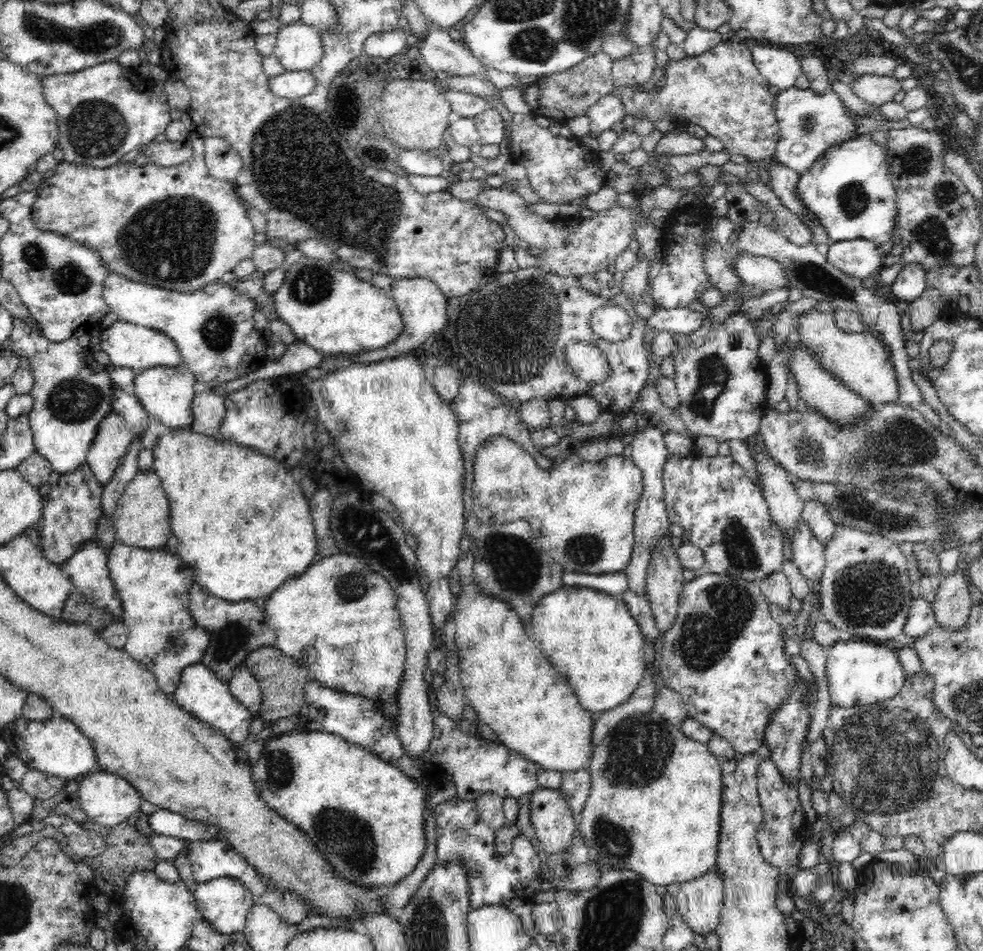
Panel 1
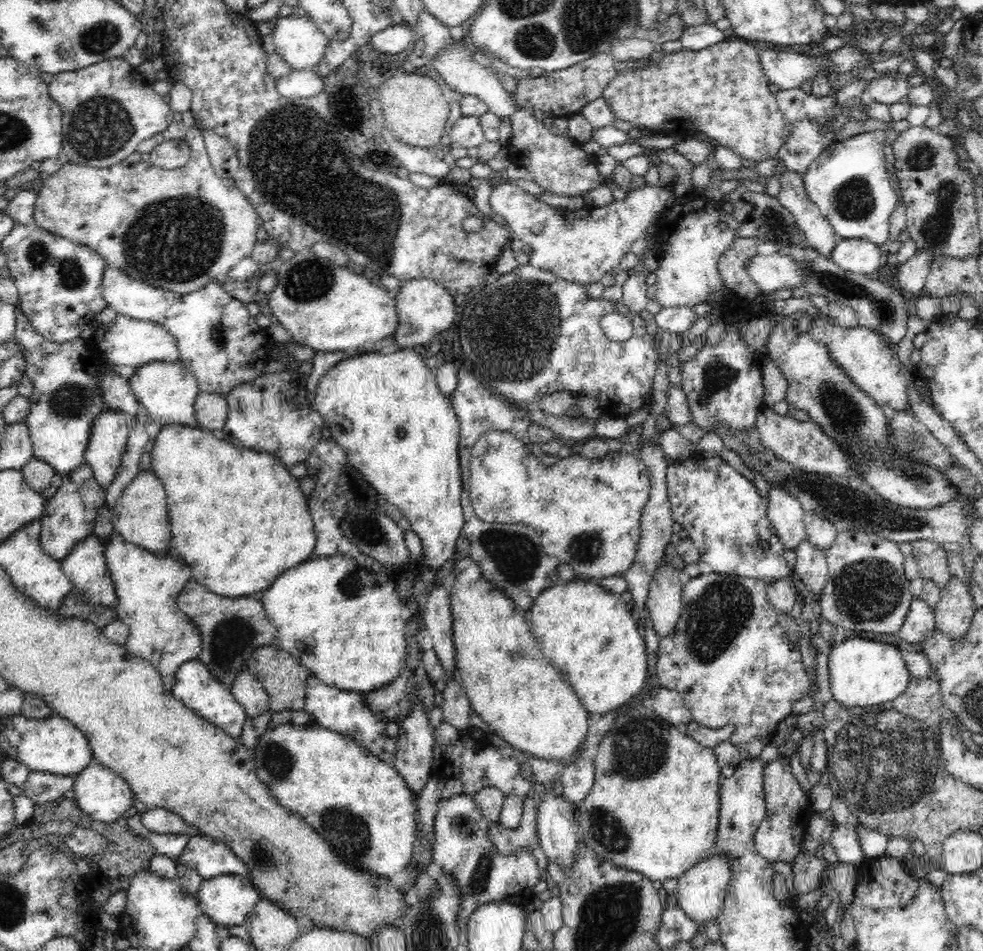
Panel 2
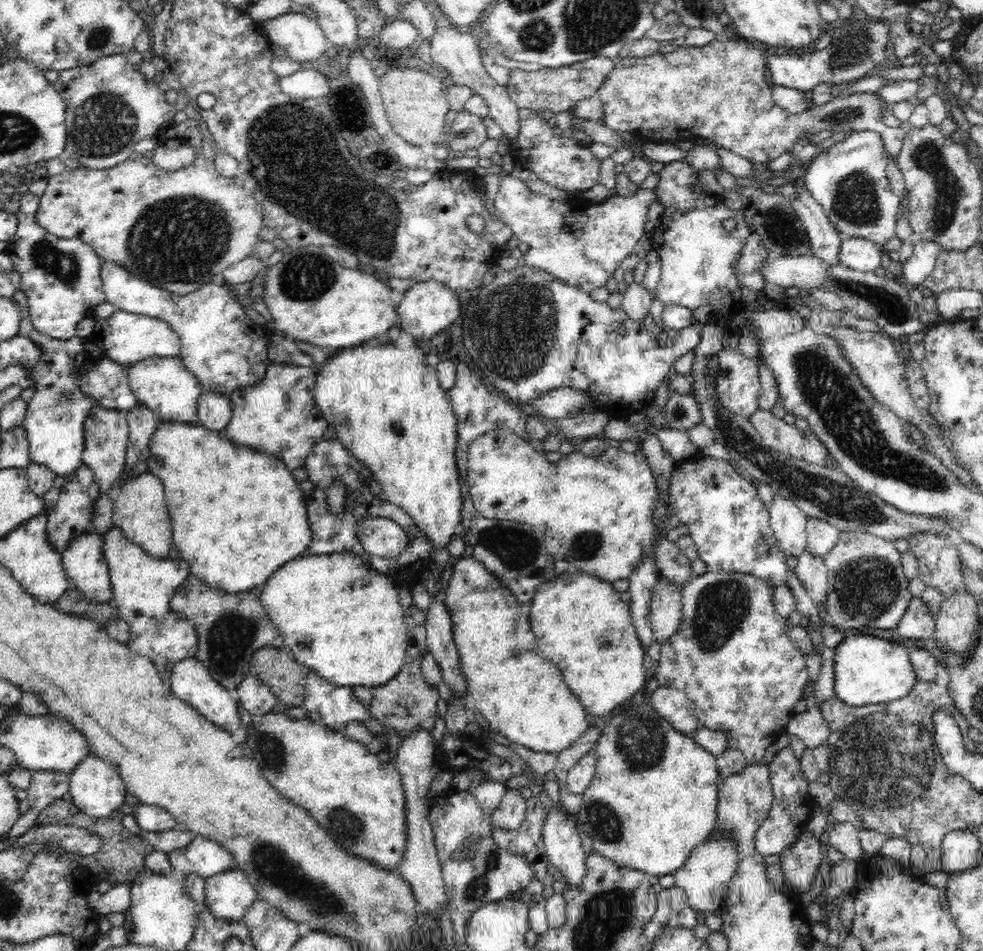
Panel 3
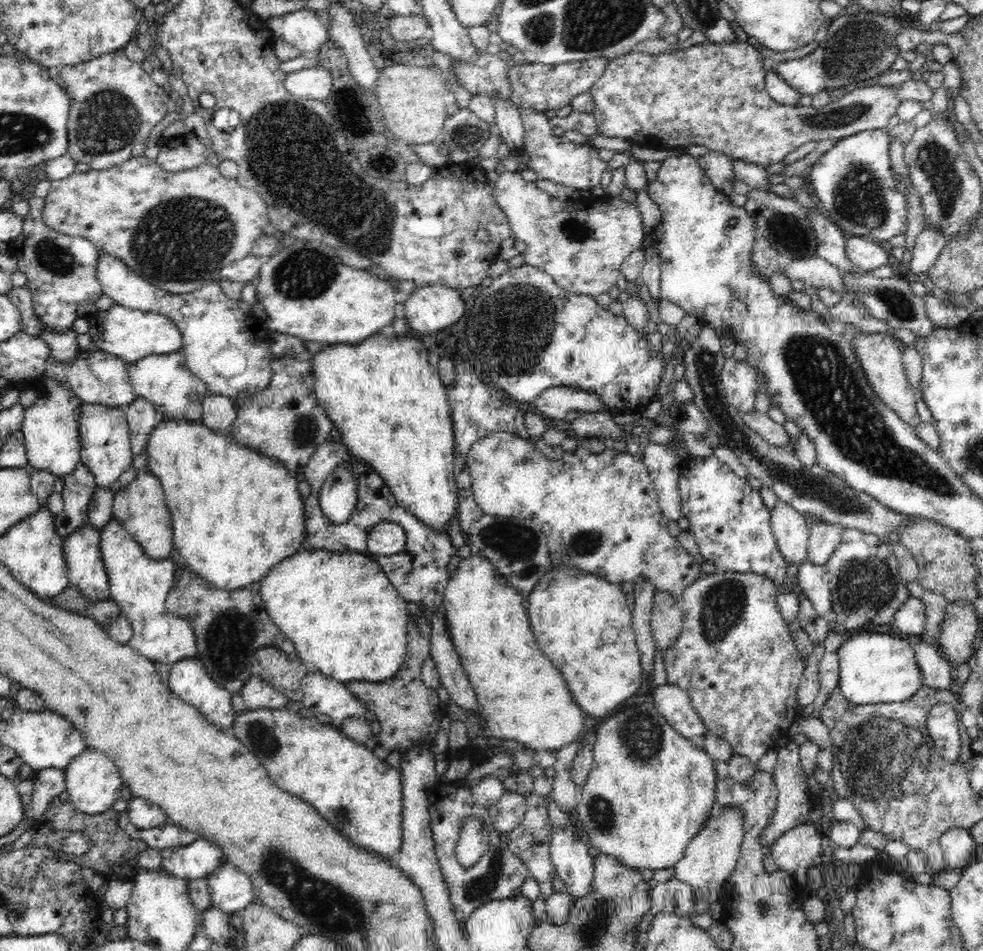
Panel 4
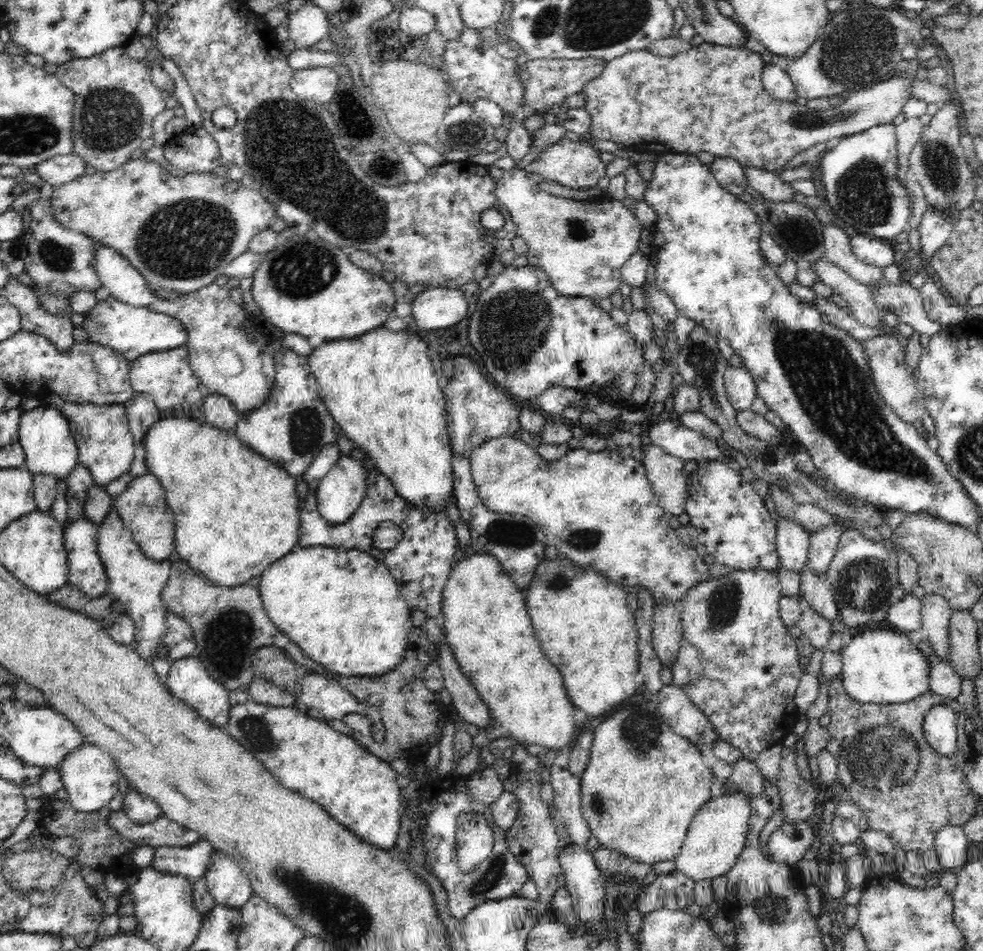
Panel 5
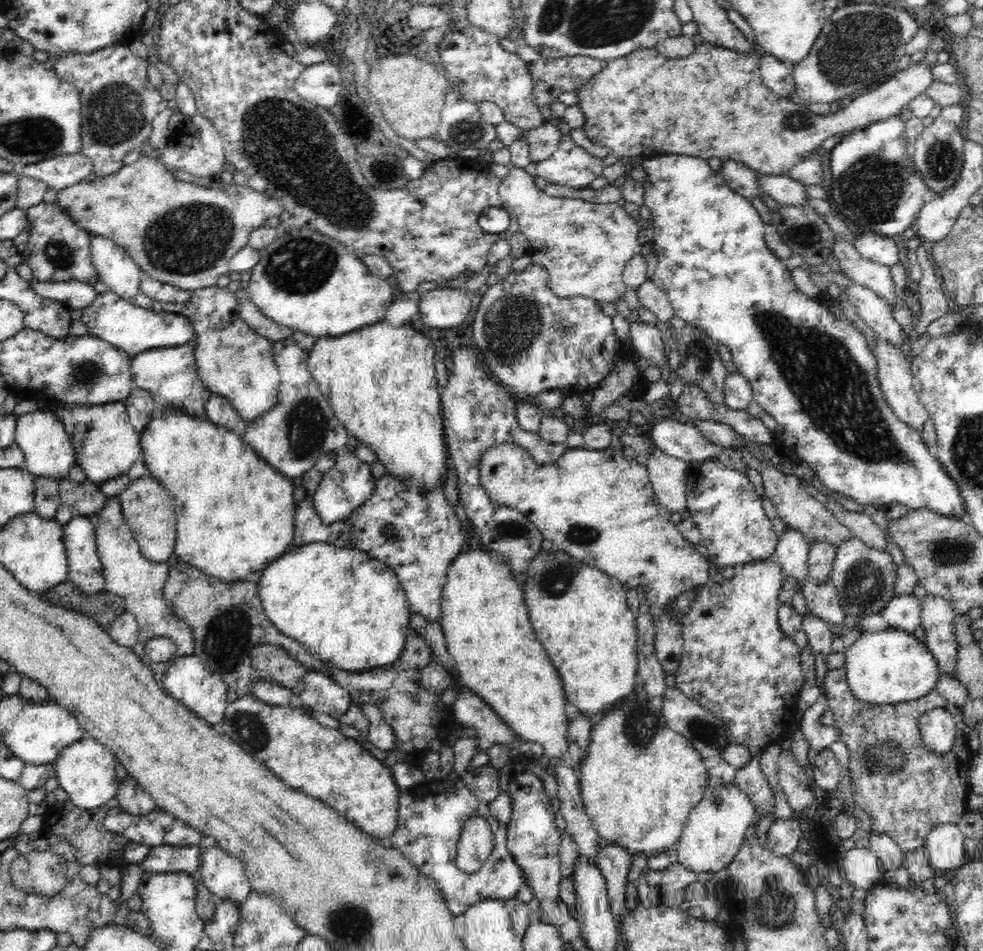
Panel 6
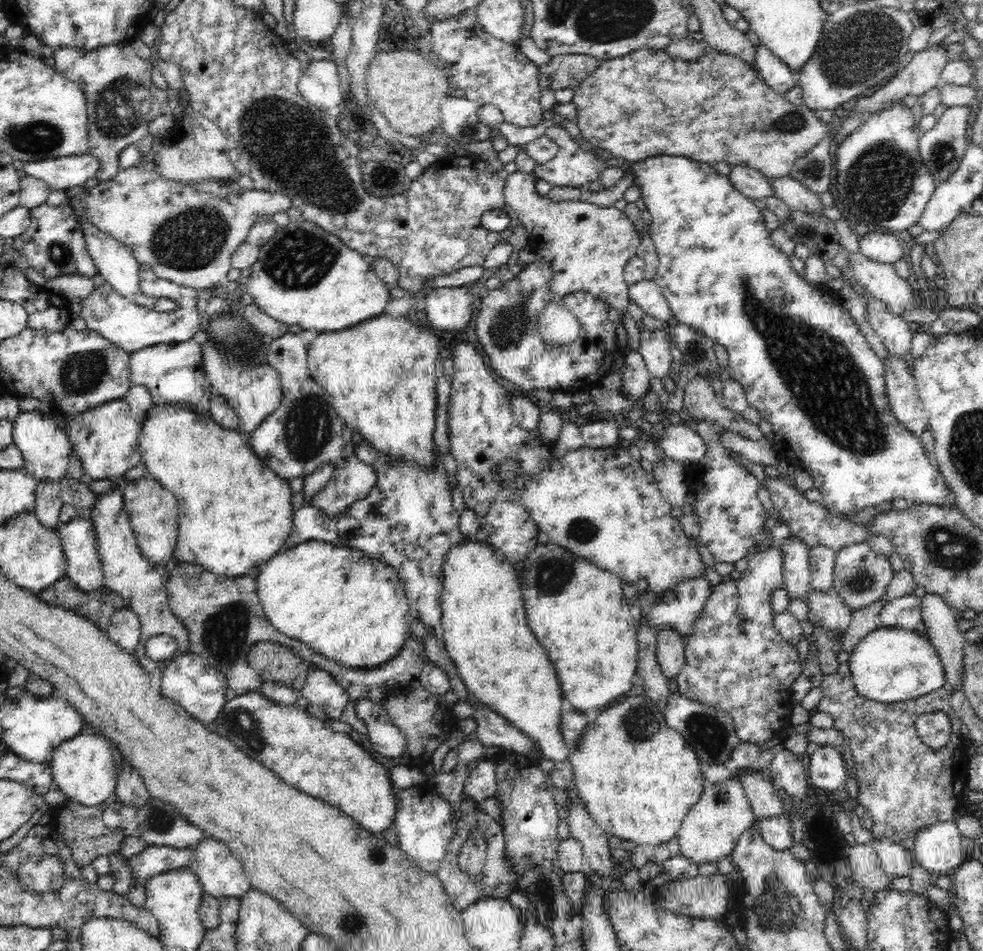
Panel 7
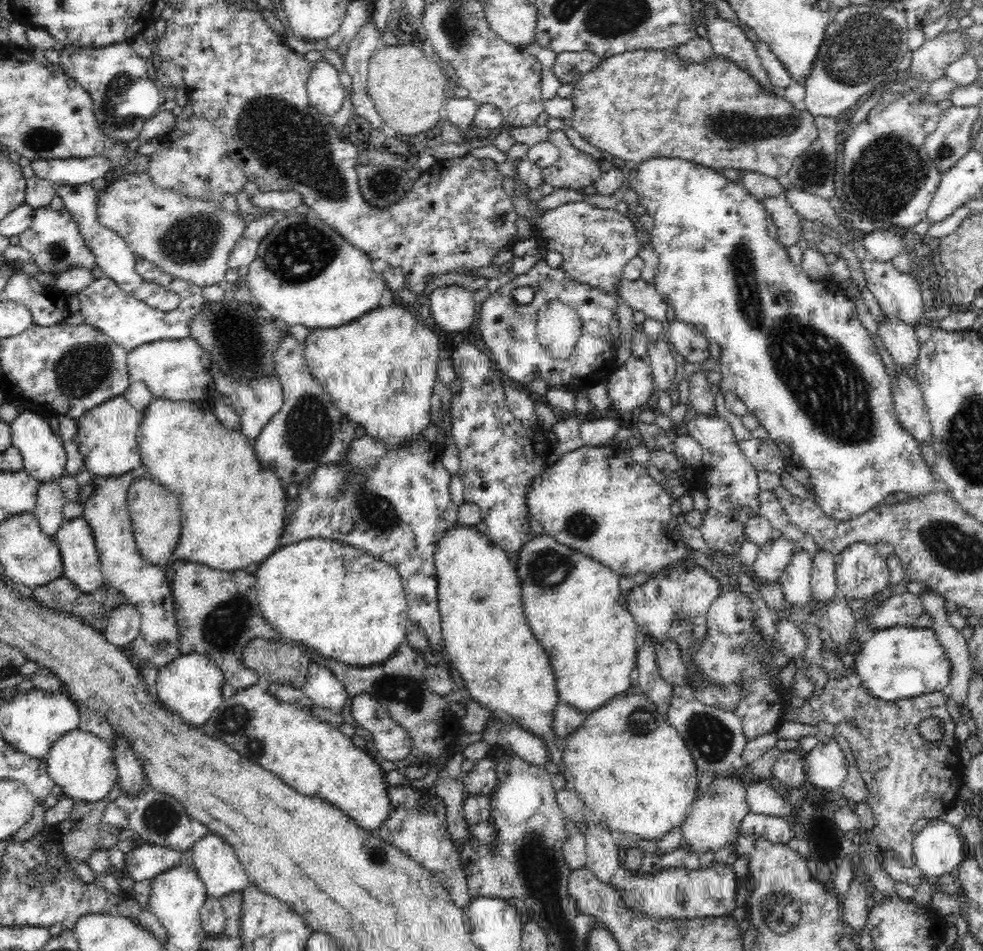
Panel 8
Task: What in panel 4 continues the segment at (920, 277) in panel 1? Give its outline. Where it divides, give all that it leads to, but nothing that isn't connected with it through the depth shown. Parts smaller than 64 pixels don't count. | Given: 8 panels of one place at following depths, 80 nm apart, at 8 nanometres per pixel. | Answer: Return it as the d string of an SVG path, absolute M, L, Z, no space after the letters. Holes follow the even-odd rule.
M926 225L917 237L912 250L911 271L916 276L926 276L927 270L934 266L946 243L946 235L940 229Z

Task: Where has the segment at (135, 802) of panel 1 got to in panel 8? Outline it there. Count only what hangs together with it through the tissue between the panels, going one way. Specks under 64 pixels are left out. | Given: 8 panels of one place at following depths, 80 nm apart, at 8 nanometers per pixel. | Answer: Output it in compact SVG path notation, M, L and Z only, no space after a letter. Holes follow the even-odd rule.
M79 728L63 734L54 742L43 763L56 789L75 801L98 802L106 798L114 784L117 784L118 773L113 747L104 739Z

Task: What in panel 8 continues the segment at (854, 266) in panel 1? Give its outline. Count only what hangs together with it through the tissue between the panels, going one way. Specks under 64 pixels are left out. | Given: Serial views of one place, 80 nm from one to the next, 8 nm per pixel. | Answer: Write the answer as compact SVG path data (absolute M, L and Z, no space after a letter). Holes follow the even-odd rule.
M878 228L866 234L862 244L866 249L866 258L872 261L888 262L903 251L902 237L894 232L882 231Z

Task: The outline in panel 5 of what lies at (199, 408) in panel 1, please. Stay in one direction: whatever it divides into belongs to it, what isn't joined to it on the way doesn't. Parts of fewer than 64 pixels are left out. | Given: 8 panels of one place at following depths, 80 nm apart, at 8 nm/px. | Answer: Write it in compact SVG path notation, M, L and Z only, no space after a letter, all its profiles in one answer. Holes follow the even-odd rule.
M209 394L203 400L203 421L222 430L234 429L240 415L229 398Z

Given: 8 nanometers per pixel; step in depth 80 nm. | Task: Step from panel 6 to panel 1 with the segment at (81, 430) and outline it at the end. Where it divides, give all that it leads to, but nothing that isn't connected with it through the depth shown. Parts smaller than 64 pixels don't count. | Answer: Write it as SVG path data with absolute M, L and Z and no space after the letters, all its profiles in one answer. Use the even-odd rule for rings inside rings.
M112 411L98 423L94 442L88 450L85 462L100 484L108 484L124 455L132 444L133 430L126 426L126 419Z

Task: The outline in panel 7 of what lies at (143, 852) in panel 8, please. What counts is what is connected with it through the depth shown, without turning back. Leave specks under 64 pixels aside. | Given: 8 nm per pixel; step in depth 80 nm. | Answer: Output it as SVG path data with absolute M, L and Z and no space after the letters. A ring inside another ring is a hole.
M148 846L138 856L126 860L131 874L137 881L144 880L180 868L190 867L195 863L196 852L192 849L174 849L168 846Z

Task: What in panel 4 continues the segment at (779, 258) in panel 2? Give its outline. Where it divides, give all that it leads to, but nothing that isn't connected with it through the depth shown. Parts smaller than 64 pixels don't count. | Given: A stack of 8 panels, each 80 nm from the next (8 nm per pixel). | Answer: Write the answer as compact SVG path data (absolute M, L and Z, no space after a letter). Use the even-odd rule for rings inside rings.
M818 256L794 259L784 268L780 267L778 271L784 271L785 276L790 278L791 282L793 280L803 280L806 287L813 287L815 289L824 287L830 291L839 292L842 298L846 296L846 293L844 293L846 292L846 285L844 285L844 279L842 279L842 271Z

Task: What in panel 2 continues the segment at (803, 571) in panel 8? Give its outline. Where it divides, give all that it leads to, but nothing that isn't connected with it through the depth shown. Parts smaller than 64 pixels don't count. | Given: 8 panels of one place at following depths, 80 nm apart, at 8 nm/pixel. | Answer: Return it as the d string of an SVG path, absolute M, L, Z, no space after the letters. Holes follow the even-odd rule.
M772 484L768 492L767 515L780 542L786 550L796 550L796 546L807 538L804 528L805 509L798 499L781 487Z

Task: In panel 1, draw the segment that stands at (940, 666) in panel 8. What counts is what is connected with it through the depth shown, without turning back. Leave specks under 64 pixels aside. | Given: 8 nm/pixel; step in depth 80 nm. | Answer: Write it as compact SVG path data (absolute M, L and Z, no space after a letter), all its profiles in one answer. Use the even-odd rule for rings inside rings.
M862 638L843 639L830 646L825 671L831 703L842 708L872 707L880 701L894 698L902 690L907 676L896 646L867 642Z

